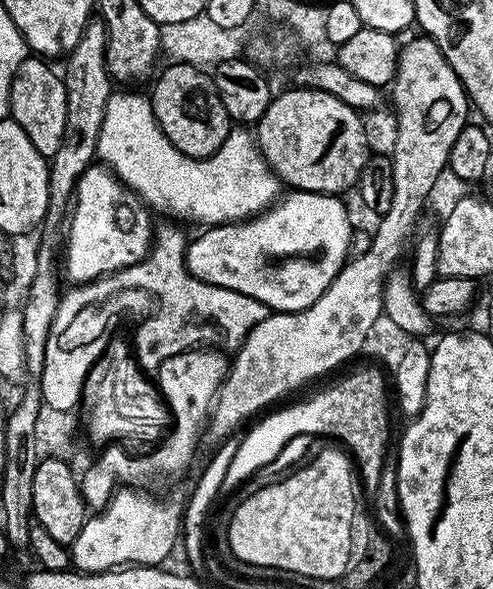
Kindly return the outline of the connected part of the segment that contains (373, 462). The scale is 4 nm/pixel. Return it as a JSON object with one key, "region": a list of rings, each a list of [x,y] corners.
{"region":[[[364,368],[353,376],[345,378],[341,384],[328,388],[325,392],[317,394],[313,400],[304,400],[301,404],[292,404],[281,412],[272,410],[264,419],[264,460],[272,464],[277,456],[295,436],[337,436],[339,443],[354,457],[355,467],[358,469],[359,479],[369,490],[380,486],[380,475],[384,465],[384,455],[390,447],[388,440],[388,392],[384,389],[384,376],[376,368]]]}

